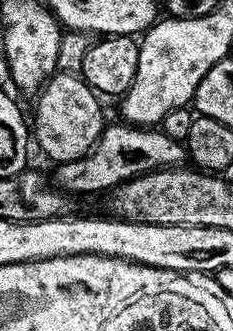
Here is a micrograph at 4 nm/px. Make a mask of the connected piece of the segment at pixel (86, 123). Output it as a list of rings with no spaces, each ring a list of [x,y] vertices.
[[[56,72],[37,94],[33,117],[33,141],[51,160],[51,163],[81,159],[97,143],[103,134],[105,120],[99,106],[100,94],[83,82],[82,76],[68,72]]]

